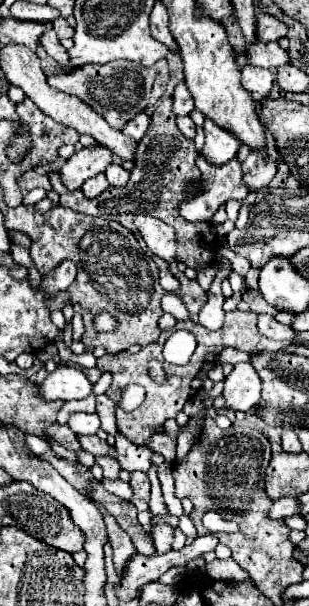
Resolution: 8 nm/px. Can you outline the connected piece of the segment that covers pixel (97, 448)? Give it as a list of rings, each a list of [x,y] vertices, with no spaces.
[[[77,436],[79,444],[83,450],[91,452],[91,454],[99,454],[99,456],[115,456],[115,448],[111,448],[105,440],[101,440],[99,436]]]

